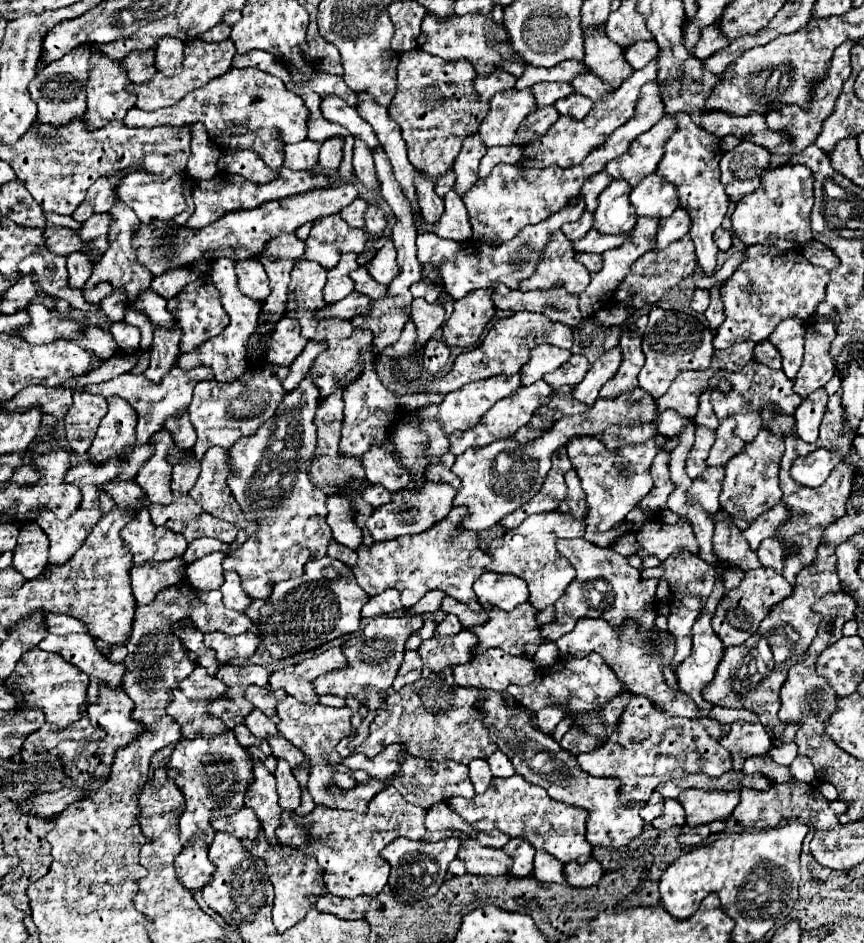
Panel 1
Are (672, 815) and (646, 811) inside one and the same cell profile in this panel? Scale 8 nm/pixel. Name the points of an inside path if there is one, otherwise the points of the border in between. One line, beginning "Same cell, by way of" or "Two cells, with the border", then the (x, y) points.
Two cells, with the border (651, 823), (655, 818), (658, 818), (663, 813), (664, 803), (666, 799)

